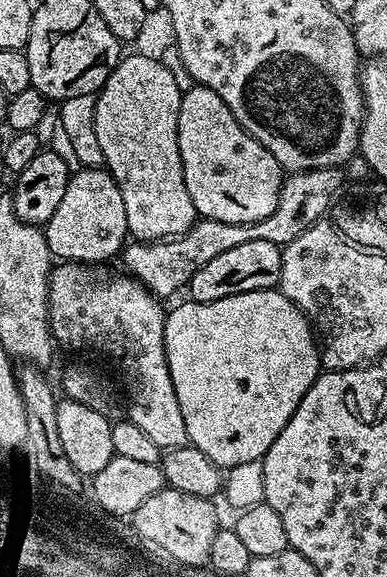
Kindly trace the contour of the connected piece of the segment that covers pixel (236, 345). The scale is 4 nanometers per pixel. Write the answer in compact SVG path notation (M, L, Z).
M278 288L224 296L224 300L212 300L211 302L183 300L174 311L171 309L166 315L164 348L168 360L168 372L172 376L172 388L176 388L176 400L180 400L180 412L184 415L184 428L188 428L189 445L204 452L204 456L208 456L208 460L212 460L219 468L259 461L268 452L268 448L272 448L272 440L280 436L284 424L288 424L300 400L304 400L308 388L318 379L320 373L320 346L316 341L315 331L301 308L292 300L288 300L288 296L284 296L281 289Z

